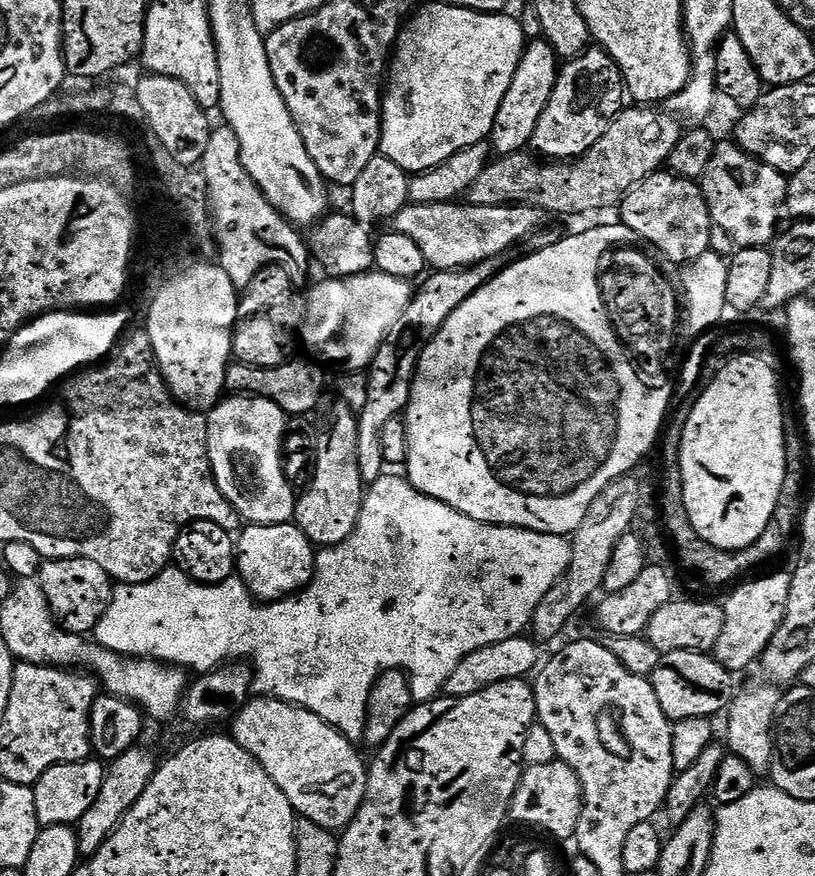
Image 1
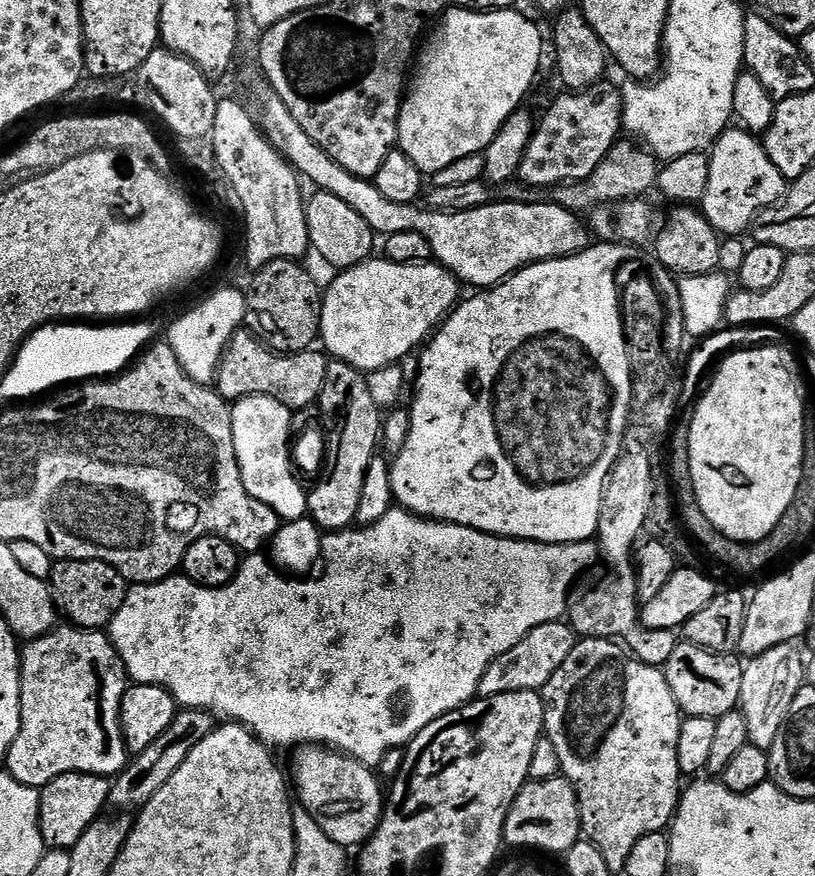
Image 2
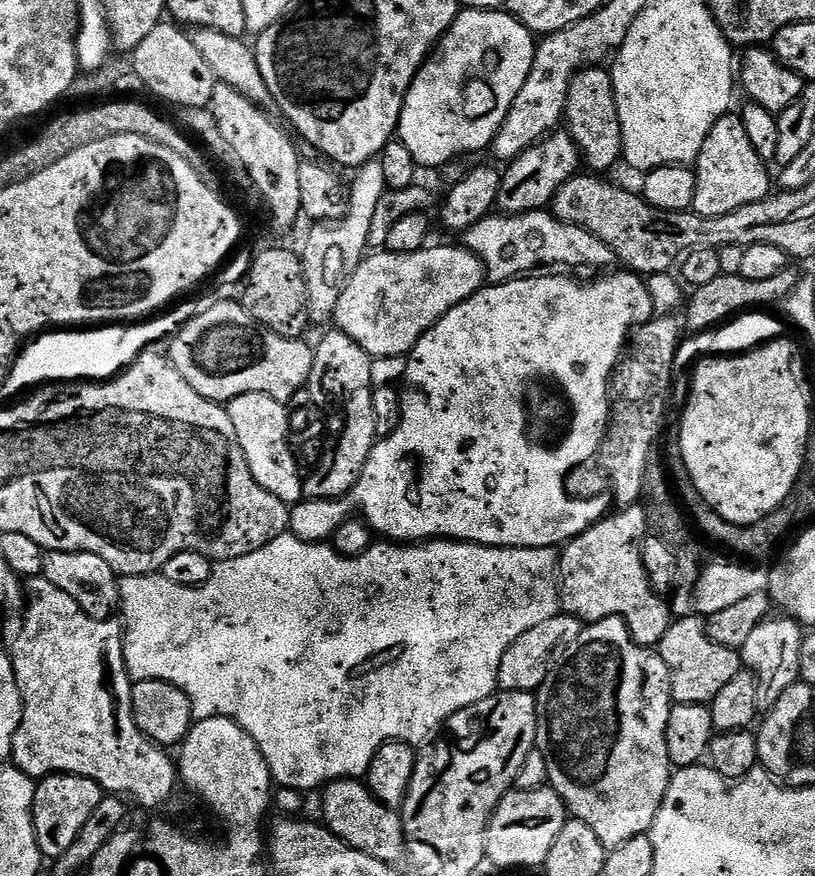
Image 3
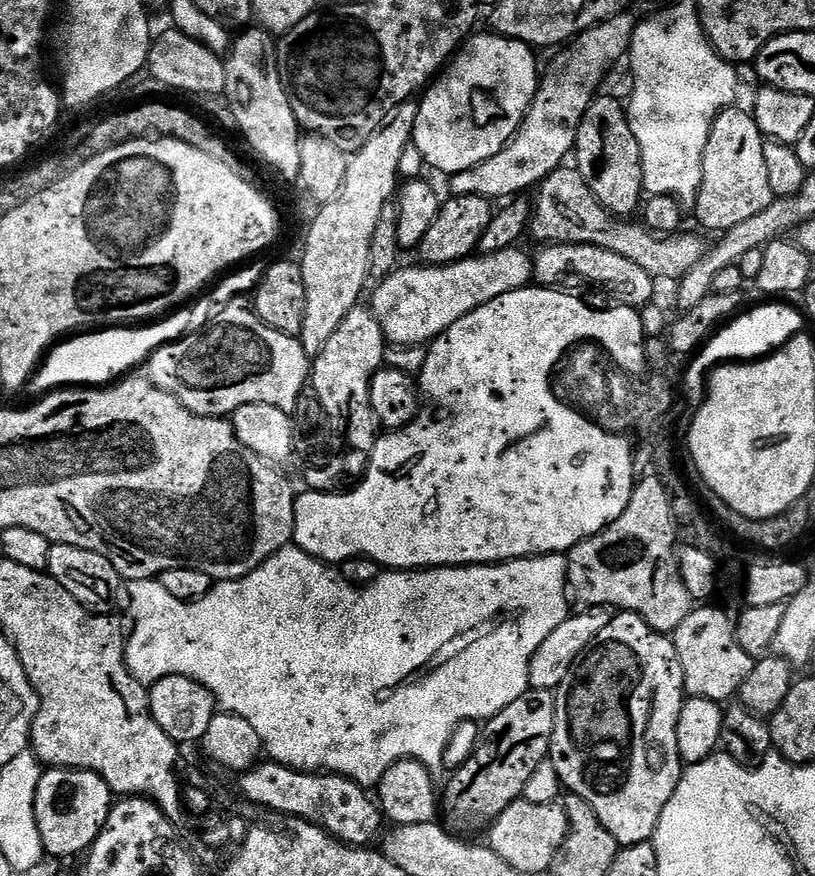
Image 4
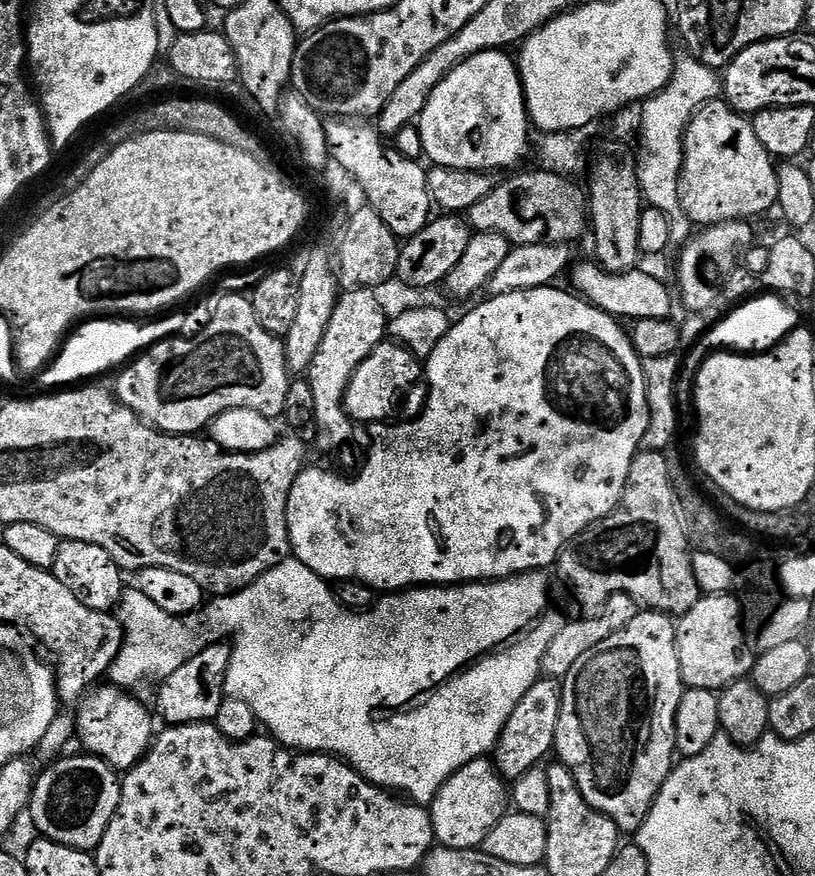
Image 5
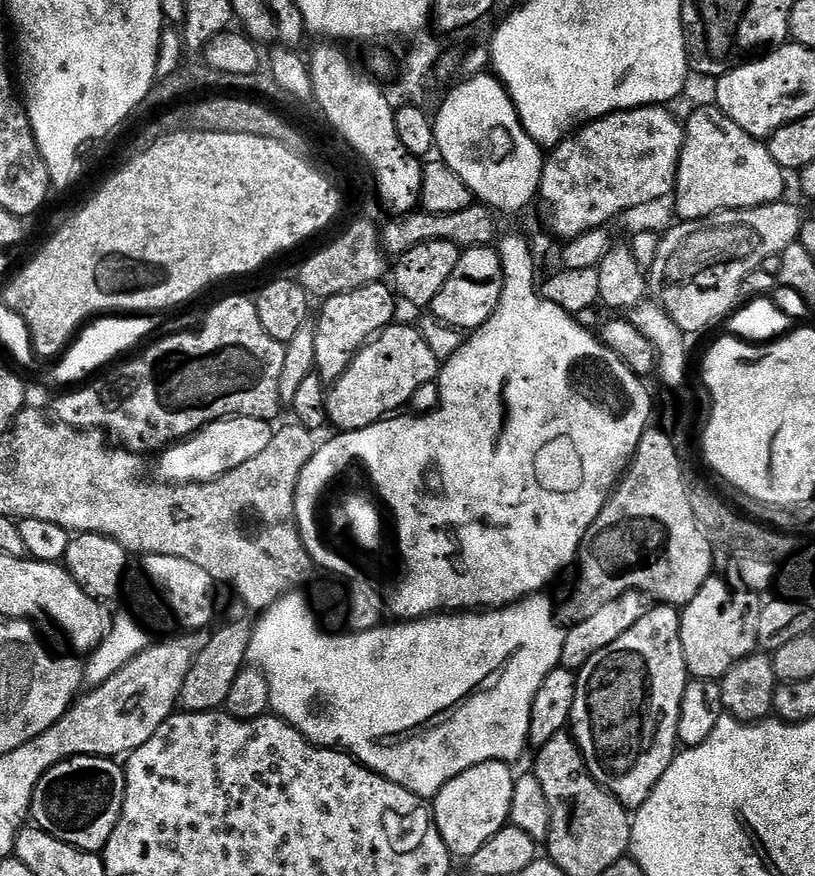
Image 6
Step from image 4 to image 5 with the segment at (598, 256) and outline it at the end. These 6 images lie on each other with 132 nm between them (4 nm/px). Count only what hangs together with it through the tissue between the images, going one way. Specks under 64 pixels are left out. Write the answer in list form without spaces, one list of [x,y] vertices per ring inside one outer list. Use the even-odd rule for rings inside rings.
[[[595,262],[578,264],[570,272],[573,284],[571,287],[596,308],[608,312],[611,316],[623,318],[628,322],[645,320],[646,318],[669,319],[673,293],[658,277],[651,276],[648,272],[640,272],[641,270],[614,274],[606,271],[605,268],[601,268]]]

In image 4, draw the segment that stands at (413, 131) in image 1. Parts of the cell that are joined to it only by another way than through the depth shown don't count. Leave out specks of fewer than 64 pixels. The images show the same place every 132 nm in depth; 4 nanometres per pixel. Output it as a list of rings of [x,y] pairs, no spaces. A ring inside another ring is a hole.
[[[469,35],[459,55],[427,85],[423,93],[424,100],[419,101],[420,109],[414,126],[412,143],[418,146],[424,163],[429,169],[437,168],[445,174],[470,170],[486,162],[486,158],[494,158],[494,154],[501,152],[510,142],[512,135],[520,129],[524,115],[527,114],[528,107],[532,105],[532,99],[536,96],[537,53],[521,40],[511,40],[508,36],[476,35]]]

